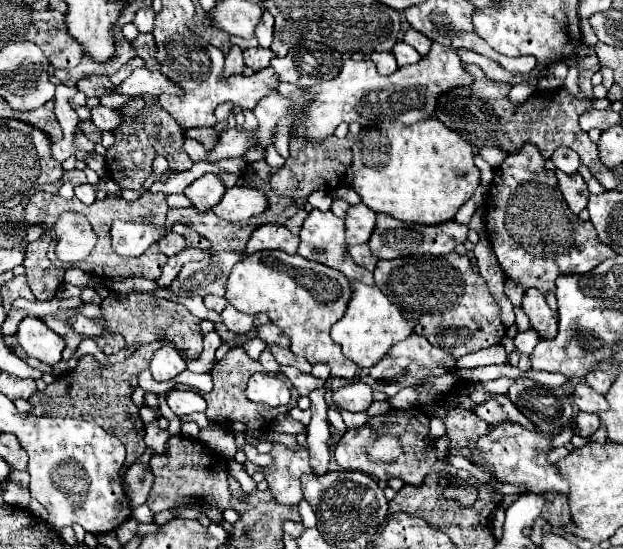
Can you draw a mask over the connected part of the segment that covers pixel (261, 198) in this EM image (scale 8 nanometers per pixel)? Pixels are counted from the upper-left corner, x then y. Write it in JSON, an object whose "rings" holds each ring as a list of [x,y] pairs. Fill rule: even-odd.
{"rings":[[[235,186],[225,192],[223,200],[213,208],[213,212],[229,222],[245,222],[255,214],[263,214],[267,210],[267,196],[261,190]]]}

